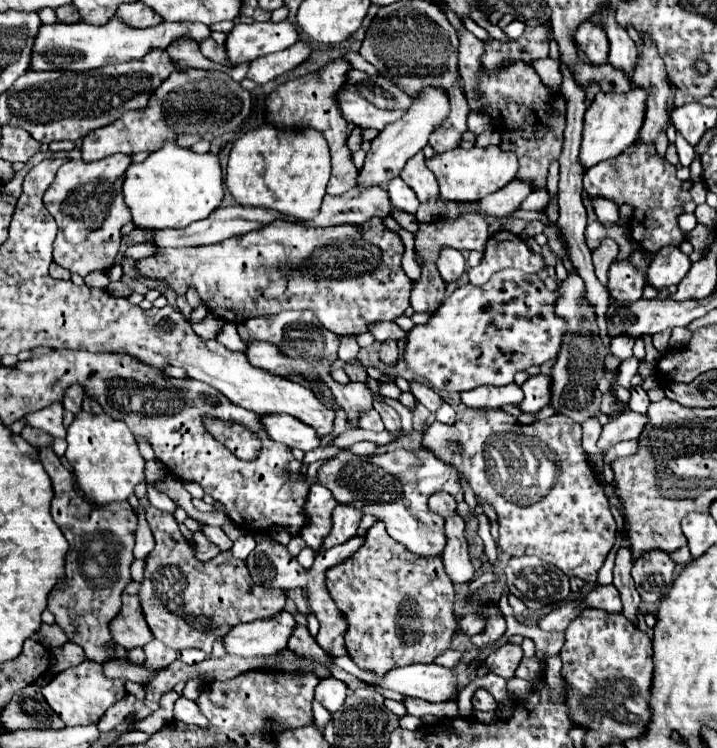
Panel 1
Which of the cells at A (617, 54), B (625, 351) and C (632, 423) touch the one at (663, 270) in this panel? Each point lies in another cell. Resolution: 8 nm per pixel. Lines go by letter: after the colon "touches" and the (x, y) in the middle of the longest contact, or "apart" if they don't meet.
A: apart
B: apart
C: apart

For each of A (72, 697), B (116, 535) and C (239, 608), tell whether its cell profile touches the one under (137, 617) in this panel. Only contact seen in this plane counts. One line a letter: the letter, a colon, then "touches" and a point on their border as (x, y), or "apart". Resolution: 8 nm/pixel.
A: apart
B: touches (114, 617)
C: touches (142, 612)

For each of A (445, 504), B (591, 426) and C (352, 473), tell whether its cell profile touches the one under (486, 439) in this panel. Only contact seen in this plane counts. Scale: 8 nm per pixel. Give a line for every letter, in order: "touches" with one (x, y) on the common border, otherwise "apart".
A: apart
B: touches (581, 439)
C: touches (442, 459)

